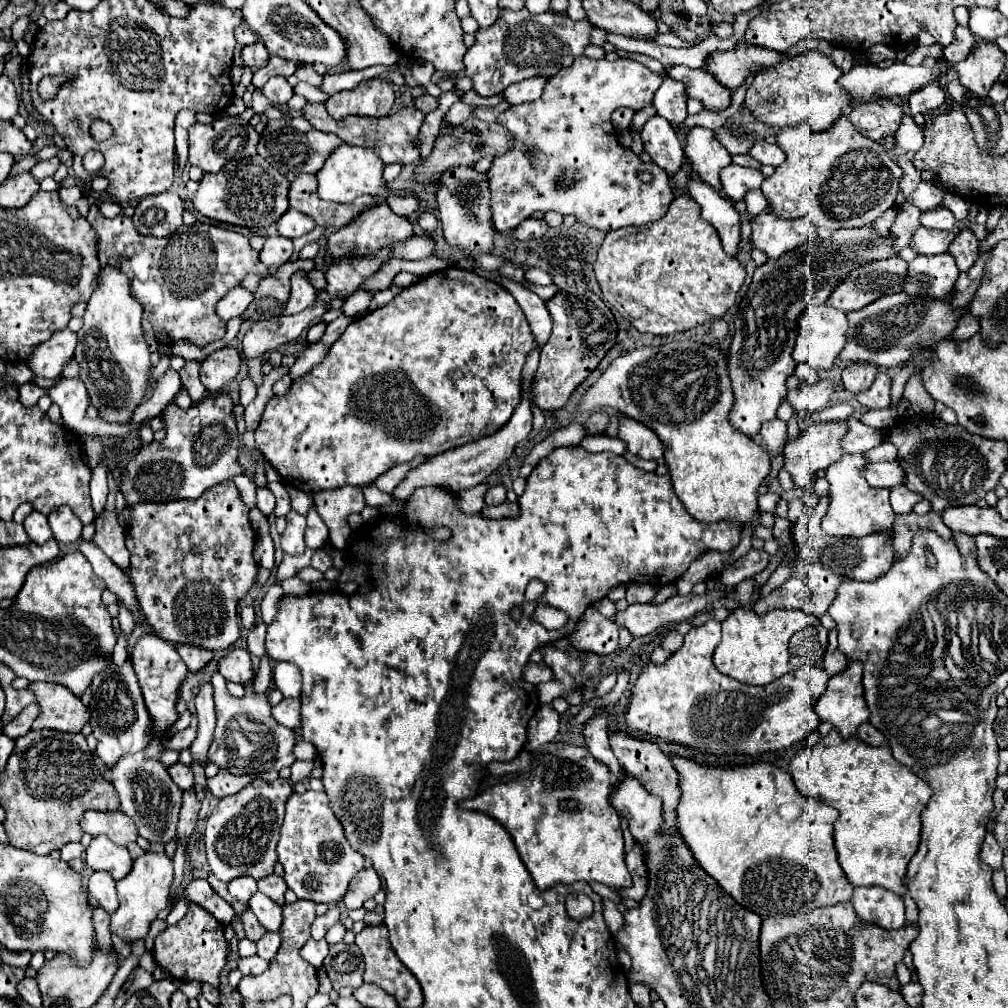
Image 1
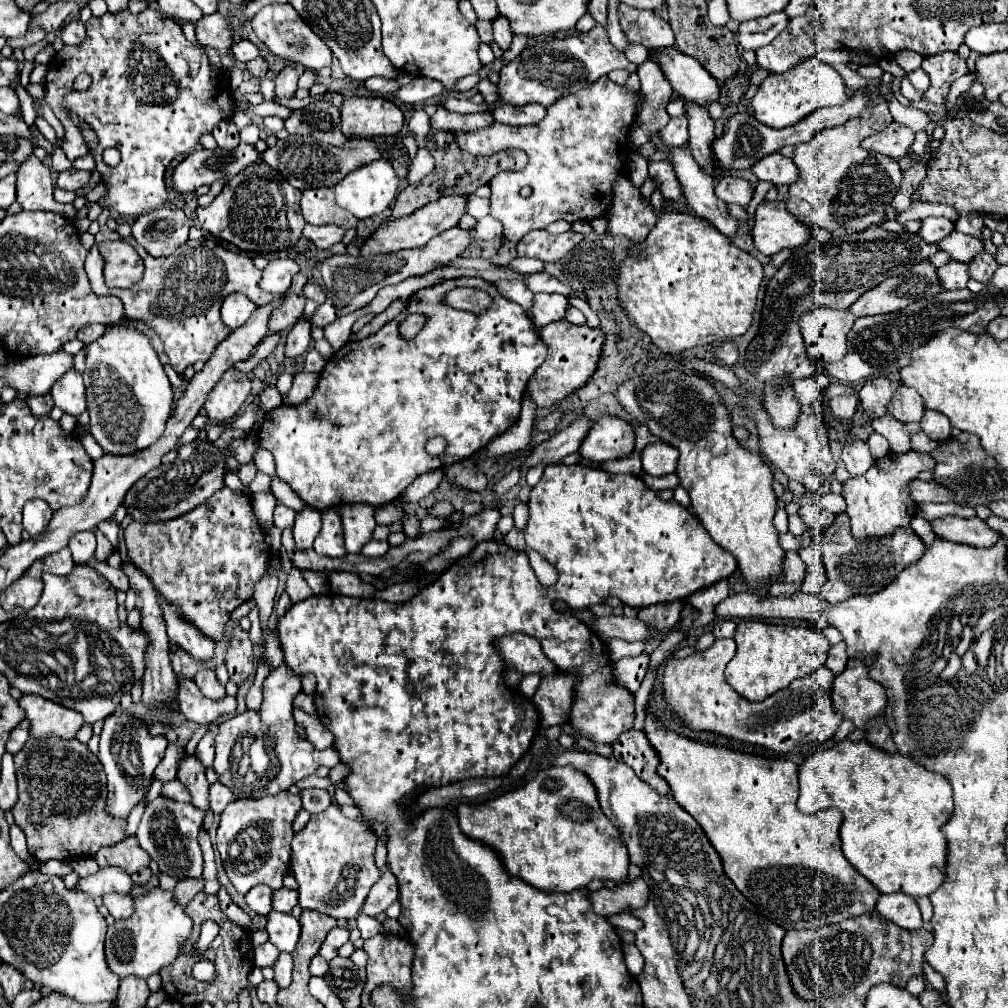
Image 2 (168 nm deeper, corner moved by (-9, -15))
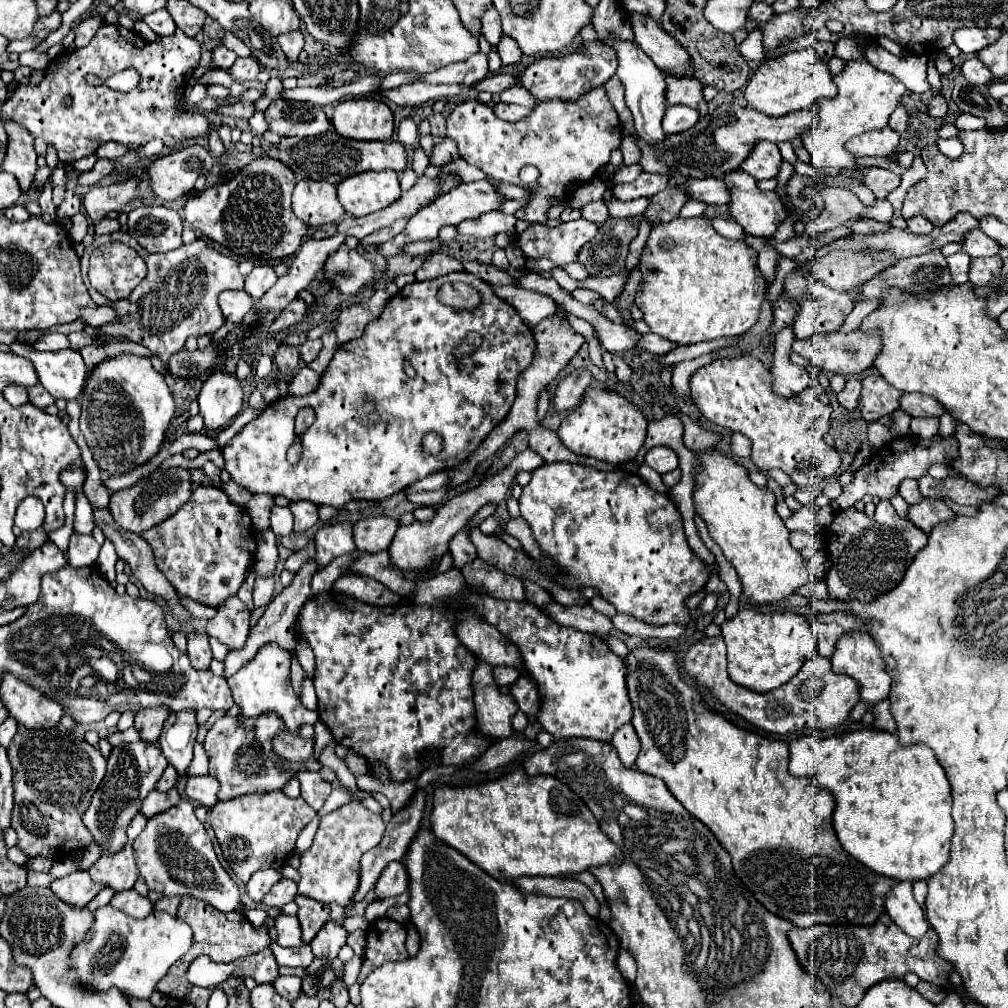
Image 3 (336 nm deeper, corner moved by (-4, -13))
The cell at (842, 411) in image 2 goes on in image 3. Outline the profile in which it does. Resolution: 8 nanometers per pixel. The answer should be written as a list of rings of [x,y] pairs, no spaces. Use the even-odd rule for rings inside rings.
[[[850,378],[846,382],[846,388],[836,395],[838,402],[848,410],[856,409],[859,403],[860,390],[862,390],[862,382],[856,378]]]

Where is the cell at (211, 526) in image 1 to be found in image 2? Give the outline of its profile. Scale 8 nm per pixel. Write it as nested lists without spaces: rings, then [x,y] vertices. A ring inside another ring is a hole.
[[[227,486],[215,492],[205,504],[201,504],[201,508],[195,508],[193,512],[187,512],[179,518],[149,524],[131,522],[123,536],[129,558],[151,580],[157,594],[169,604],[175,604],[181,618],[213,642],[221,642],[225,638],[225,626],[231,620],[231,612],[243,602],[251,600],[255,584],[267,572],[267,562],[271,556],[263,538],[263,530],[253,514],[251,498],[241,492],[233,492]]]

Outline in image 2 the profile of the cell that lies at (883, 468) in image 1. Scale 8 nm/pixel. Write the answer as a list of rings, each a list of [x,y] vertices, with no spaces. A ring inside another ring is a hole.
[[[911,480],[909,484],[909,494],[911,494],[911,500],[915,504],[921,504],[921,502],[949,502],[953,500],[953,492],[941,488],[941,484],[935,484],[933,480],[931,482],[923,482],[923,480]]]

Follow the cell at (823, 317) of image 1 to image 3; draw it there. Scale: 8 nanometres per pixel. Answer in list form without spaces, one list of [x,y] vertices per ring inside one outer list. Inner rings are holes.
[[[794,268],[784,278],[784,292],[788,294],[788,298],[792,298],[798,304],[798,312],[796,312],[794,322],[792,322],[796,338],[808,338],[808,336],[814,336],[814,334],[832,334],[832,332],[836,332],[854,308],[854,300],[846,292],[830,290],[822,280],[814,278],[810,272],[802,270],[802,274],[800,274],[798,268]]]

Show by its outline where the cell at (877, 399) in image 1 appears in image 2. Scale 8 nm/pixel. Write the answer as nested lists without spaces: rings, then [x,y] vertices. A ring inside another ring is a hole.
[[[901,384],[897,388],[897,392],[893,394],[889,406],[887,406],[887,414],[891,414],[895,420],[907,424],[907,422],[919,422],[923,416],[923,400],[921,396],[917,396],[915,388],[909,388],[905,384]]]

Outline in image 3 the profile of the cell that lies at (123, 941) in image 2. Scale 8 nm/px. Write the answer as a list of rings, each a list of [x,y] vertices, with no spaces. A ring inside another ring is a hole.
[[[110,904],[98,908],[90,928],[90,938],[80,942],[70,954],[70,968],[76,972],[76,984],[94,992],[108,992],[116,986],[126,998],[148,1000],[168,968],[190,950],[192,930],[166,912],[152,912],[144,920],[134,920]]]

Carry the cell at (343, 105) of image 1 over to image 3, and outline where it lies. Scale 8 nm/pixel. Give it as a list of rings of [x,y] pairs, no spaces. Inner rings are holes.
[[[344,100],[334,108],[336,132],[352,140],[390,140],[394,132],[392,110],[380,100]]]

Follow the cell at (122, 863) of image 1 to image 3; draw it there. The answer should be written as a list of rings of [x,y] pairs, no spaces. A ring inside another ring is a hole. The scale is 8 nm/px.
[[[72,872],[64,878],[58,878],[50,884],[50,890],[54,892],[56,898],[60,898],[62,902],[68,902],[70,906],[84,906],[88,904],[98,890],[102,890],[104,886],[96,886],[96,882],[90,880],[88,872]]]

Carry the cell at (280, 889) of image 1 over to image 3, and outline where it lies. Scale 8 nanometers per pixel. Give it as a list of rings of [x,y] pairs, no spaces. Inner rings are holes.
[[[282,878],[282,880],[276,882],[276,884],[272,886],[272,890],[262,898],[262,904],[266,904],[266,906],[274,906],[274,908],[282,908],[284,904],[292,902],[296,894],[298,894],[298,890],[296,890],[296,882],[292,882],[292,880],[284,880],[284,878]]]

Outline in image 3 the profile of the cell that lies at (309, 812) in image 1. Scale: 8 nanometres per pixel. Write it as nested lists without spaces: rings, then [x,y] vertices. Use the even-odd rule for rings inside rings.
[[[358,798],[322,816],[312,848],[300,856],[302,880],[298,884],[298,894],[310,896],[324,904],[338,902],[342,906],[348,906],[352,900],[352,894],[356,892],[360,858],[364,852],[380,844],[382,834],[384,834],[382,818],[378,814],[372,814],[368,808],[364,808]]]

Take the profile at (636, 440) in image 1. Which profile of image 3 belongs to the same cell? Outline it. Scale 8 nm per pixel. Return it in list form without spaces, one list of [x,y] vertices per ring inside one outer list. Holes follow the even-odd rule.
[[[656,446],[646,454],[646,464],[650,468],[654,468],[658,474],[666,474],[672,472],[674,468],[678,468],[678,456],[672,448],[668,446]]]

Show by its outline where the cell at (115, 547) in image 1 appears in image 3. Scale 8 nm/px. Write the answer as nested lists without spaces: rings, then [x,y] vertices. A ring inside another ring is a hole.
[[[164,706],[156,708],[156,710],[152,710],[152,708],[140,710],[134,718],[134,728],[138,730],[140,738],[144,742],[158,742],[162,724],[168,718],[168,714],[170,714],[170,710],[164,710]]]

